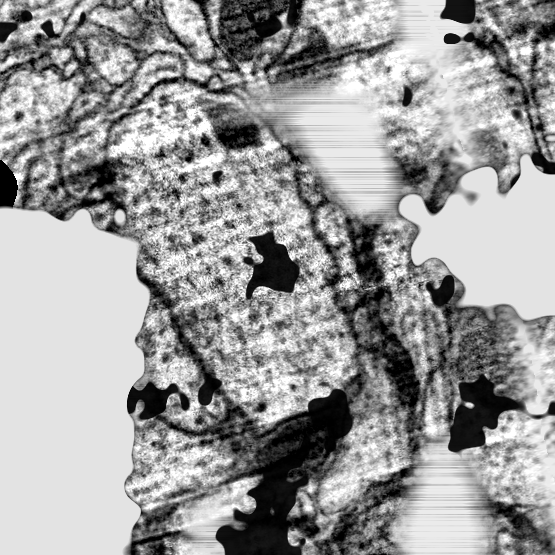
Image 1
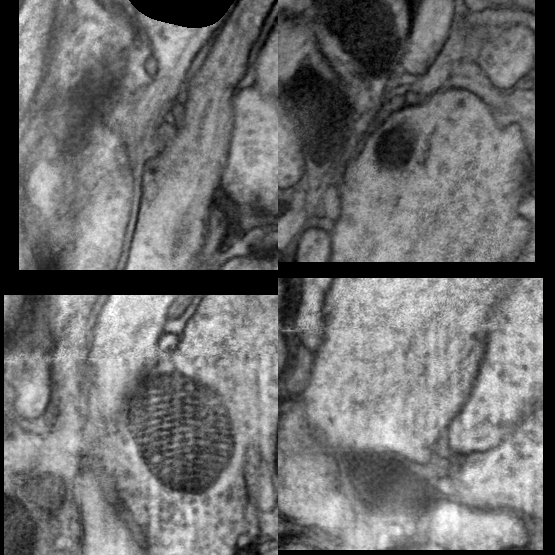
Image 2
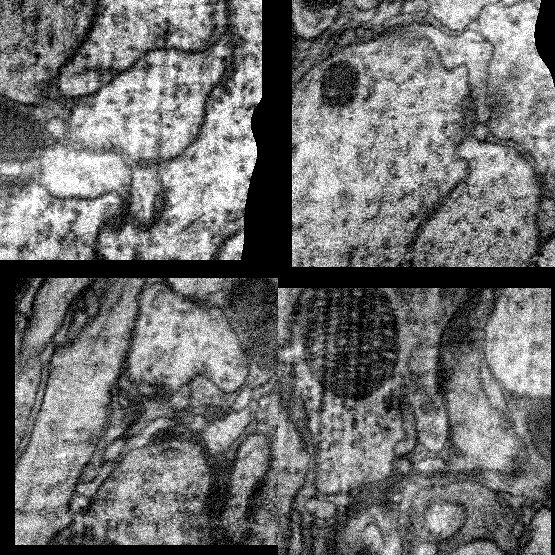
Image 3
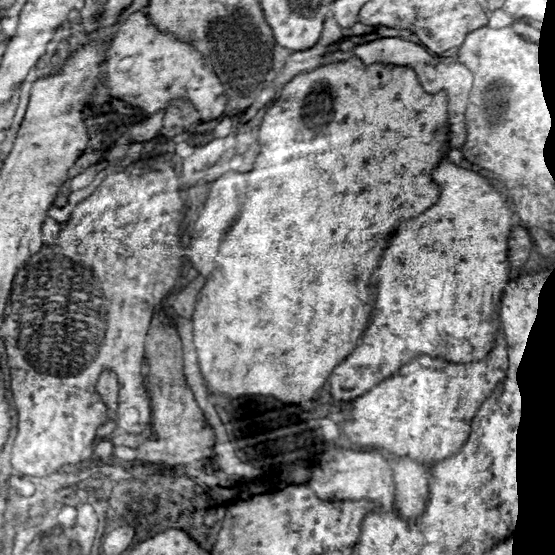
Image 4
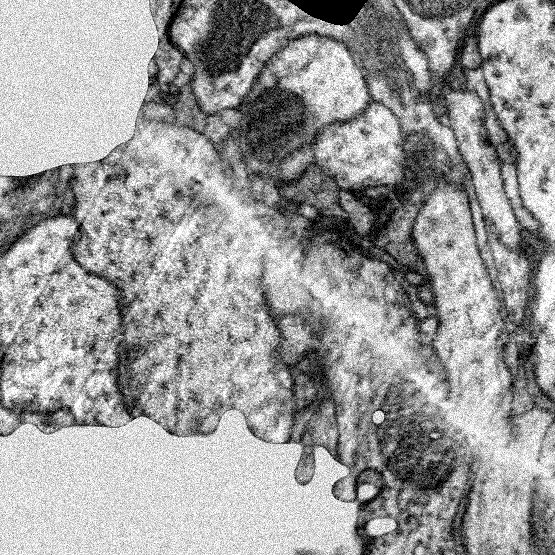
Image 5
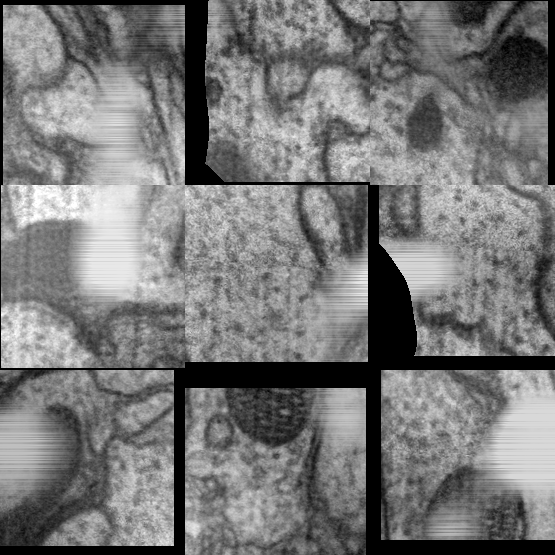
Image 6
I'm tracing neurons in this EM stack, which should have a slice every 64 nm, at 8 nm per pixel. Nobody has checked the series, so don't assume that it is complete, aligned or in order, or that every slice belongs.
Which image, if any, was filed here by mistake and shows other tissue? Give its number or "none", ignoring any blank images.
none

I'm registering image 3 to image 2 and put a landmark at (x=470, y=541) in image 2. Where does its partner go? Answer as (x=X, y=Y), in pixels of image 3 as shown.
(x=74, y=184)

